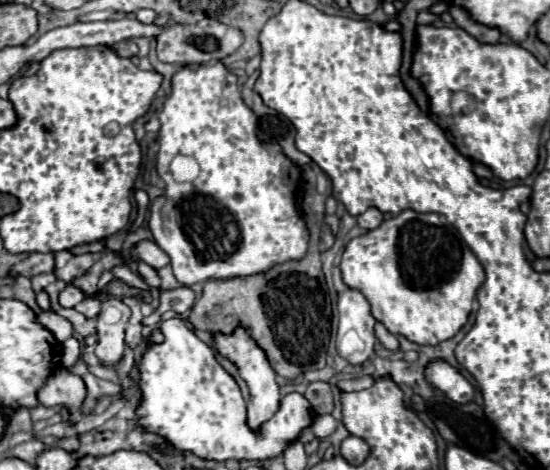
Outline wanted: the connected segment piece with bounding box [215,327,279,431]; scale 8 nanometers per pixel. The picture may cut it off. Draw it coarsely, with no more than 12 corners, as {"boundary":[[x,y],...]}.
{"boundary":[[243,327],[215,347],[249,385],[247,425],[259,431],[279,409],[267,355]]}

